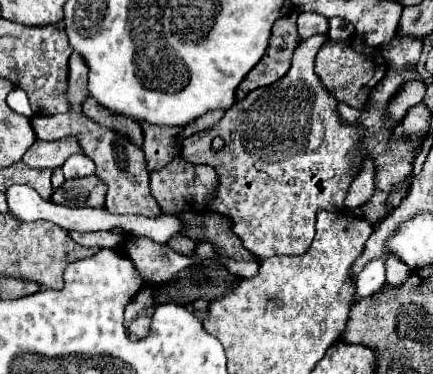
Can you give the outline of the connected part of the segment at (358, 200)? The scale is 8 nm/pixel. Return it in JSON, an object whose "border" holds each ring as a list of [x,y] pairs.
{"border":[[[365,161],[365,169],[357,175],[357,179],[351,183],[349,193],[345,197],[345,207],[353,209],[363,205],[365,201],[369,201],[373,197],[373,179],[375,171],[373,171],[373,161]]]}

